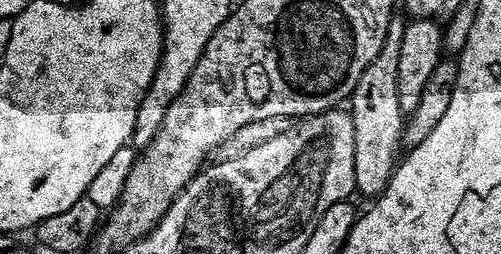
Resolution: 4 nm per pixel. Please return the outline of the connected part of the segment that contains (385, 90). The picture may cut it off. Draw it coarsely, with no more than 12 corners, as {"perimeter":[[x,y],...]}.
{"perimeter":[[406,25],[380,55],[348,98],[360,194],[376,199],[399,160],[398,68]]}

